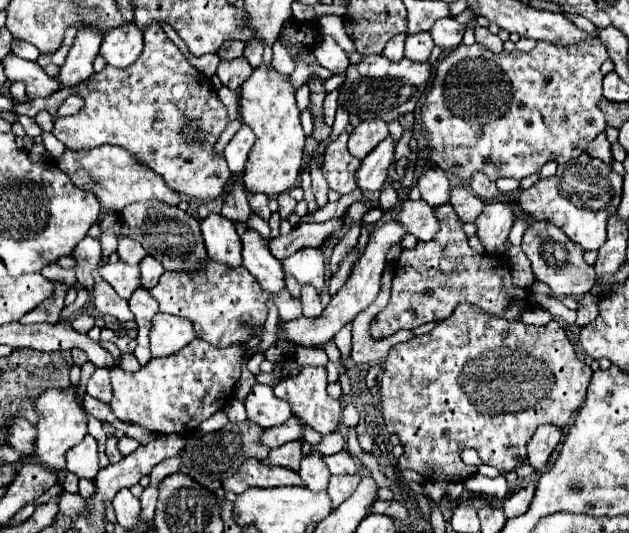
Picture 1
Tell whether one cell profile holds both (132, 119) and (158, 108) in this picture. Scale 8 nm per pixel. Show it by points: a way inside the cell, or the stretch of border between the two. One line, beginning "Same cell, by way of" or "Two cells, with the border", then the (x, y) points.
Same cell, by way of (142, 110)

